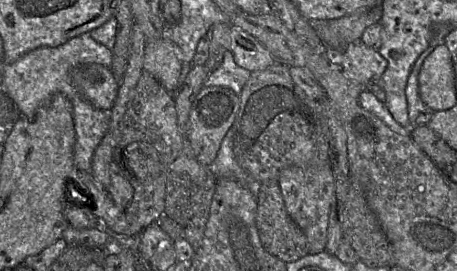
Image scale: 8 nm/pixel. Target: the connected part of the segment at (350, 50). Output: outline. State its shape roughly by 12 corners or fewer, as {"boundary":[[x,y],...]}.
{"boundary":[[358,41],[333,54],[360,85],[382,78],[388,61]]}

